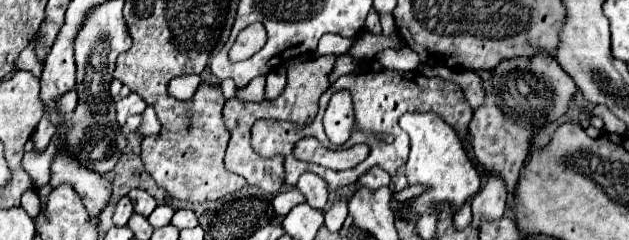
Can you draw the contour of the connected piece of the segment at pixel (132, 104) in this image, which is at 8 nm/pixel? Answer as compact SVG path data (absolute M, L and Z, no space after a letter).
M130 93L124 99L118 99L116 101L116 122L120 123L120 127L122 127L128 117L133 114L142 114L144 107L146 107L146 103L138 95L134 95L134 93Z

